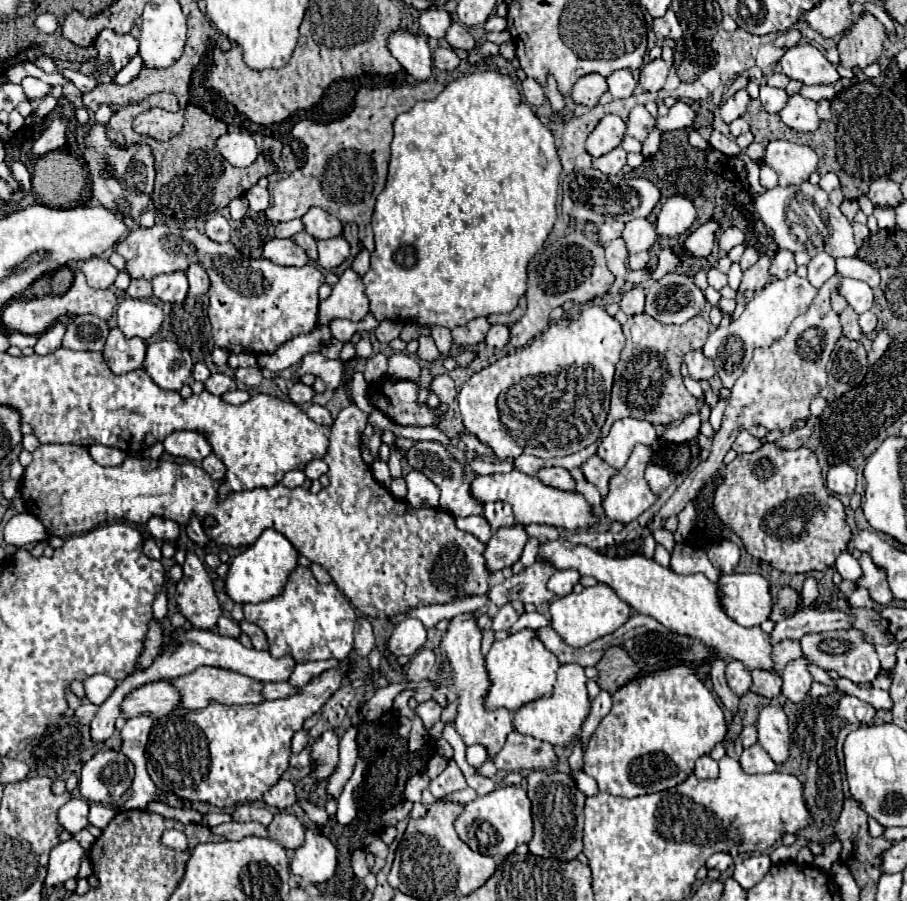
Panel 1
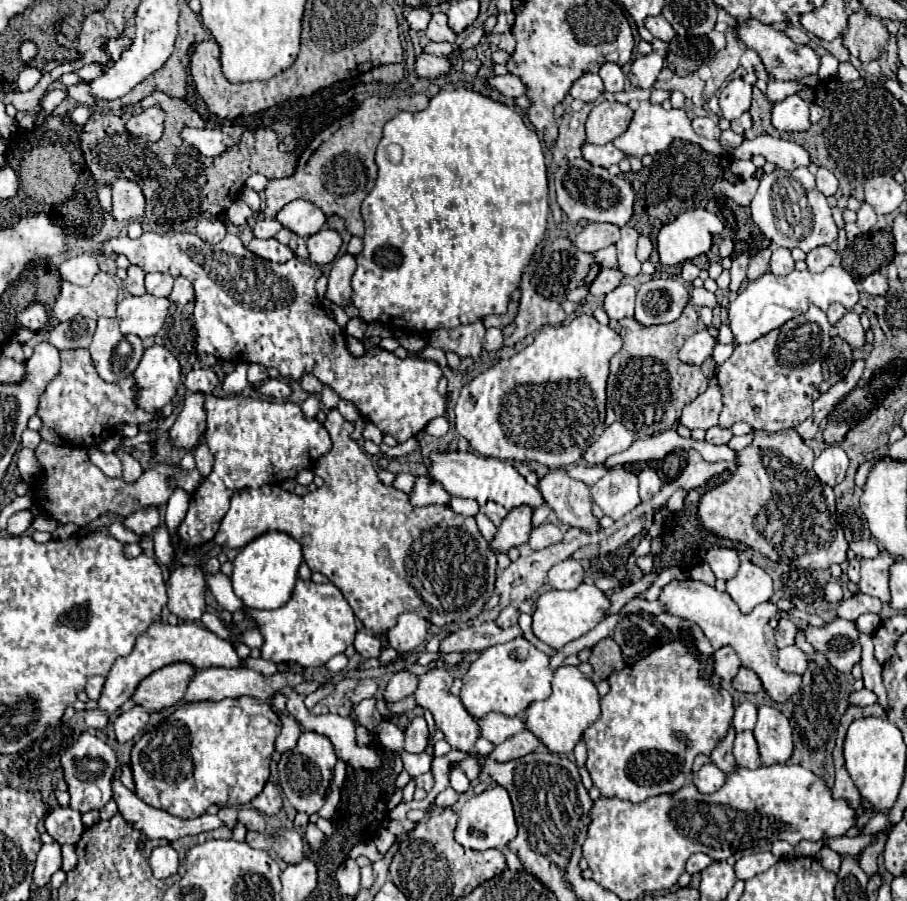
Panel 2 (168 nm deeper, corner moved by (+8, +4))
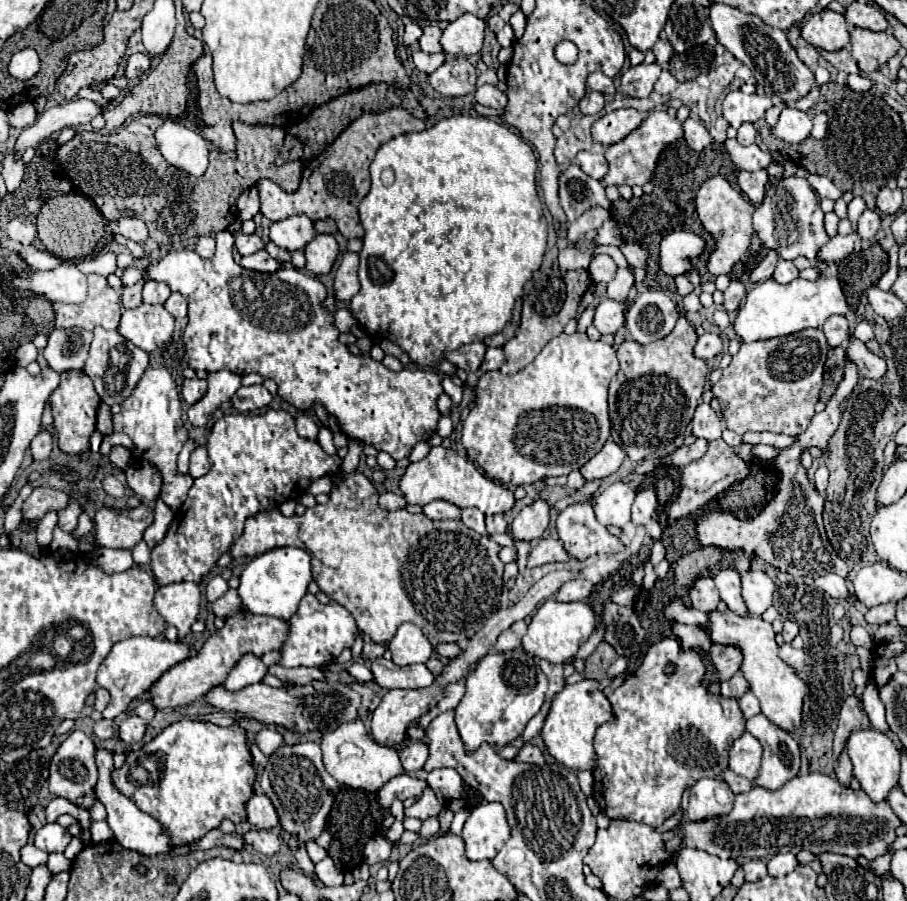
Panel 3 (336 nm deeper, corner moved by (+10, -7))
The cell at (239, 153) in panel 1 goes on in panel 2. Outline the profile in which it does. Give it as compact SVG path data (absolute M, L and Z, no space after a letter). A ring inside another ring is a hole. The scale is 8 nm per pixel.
M182 129L182 139L196 147L202 155L218 157L234 147L234 141L228 133L220 129Z

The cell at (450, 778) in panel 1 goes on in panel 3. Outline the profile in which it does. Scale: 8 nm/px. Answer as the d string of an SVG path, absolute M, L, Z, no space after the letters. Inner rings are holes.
M394 776L394 780L388 780L378 790L378 804L382 808L390 808L394 798L412 798L420 796L426 788L426 782L414 778L414 776Z

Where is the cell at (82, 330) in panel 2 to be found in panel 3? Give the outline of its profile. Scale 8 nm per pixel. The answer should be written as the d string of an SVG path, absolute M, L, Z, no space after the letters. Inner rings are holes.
M82 328L52 330L48 346L44 348L44 358L56 372L82 370L88 358L88 348L92 342L92 332Z

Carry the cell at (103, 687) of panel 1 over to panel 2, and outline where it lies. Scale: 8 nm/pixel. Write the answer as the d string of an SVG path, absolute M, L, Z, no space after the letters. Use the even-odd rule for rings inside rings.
M94 675L94 677L90 677L88 679L88 683L86 683L86 695L90 697L90 699L98 699L100 697L100 693L102 693L102 687L104 687L104 677L102 675Z

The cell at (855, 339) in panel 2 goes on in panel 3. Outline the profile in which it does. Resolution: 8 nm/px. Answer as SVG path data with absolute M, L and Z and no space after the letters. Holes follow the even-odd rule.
M848 340L846 342L846 354L848 354L848 360L852 360L858 370L860 370L860 376L864 378L882 378L886 374L886 360L872 354L864 342L860 340Z

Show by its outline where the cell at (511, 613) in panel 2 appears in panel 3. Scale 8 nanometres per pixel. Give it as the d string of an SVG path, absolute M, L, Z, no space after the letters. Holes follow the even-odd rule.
M520 620L520 622L514 622L508 630L504 630L500 636L498 636L498 640L496 640L496 644L494 644L494 648L498 650L498 652L508 652L508 650L514 650L514 648L518 648L520 646L520 642L522 642L522 636L526 634L526 622L524 620Z

